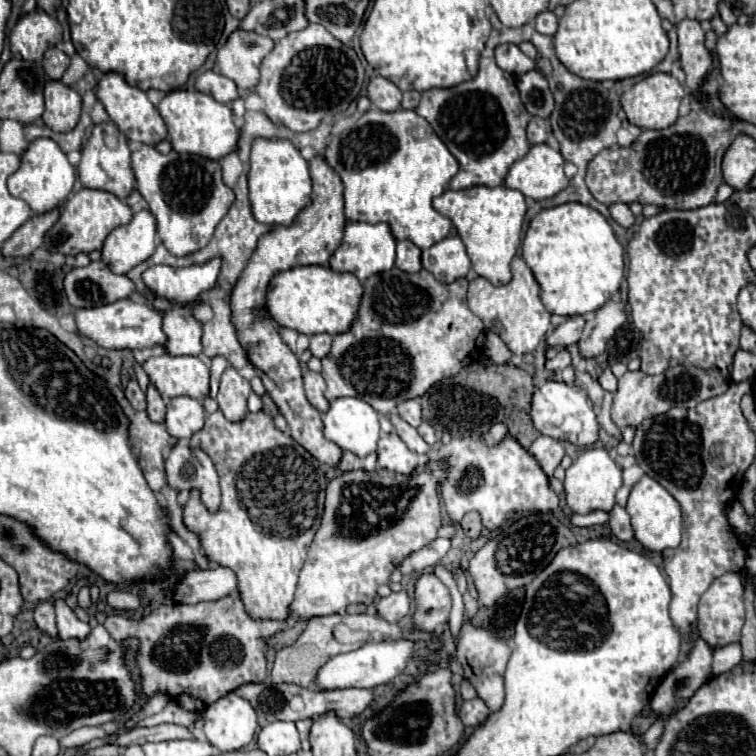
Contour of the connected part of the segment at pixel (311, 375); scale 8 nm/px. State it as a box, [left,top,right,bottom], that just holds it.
[304,370,328,412]

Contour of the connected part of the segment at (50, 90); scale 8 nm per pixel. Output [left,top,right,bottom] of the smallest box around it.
[42,80,82,132]

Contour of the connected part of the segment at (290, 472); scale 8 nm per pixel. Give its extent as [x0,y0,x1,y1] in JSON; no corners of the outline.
[184,410,326,622]

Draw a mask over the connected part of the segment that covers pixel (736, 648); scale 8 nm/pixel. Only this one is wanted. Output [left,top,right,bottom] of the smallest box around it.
[714,644,742,674]

